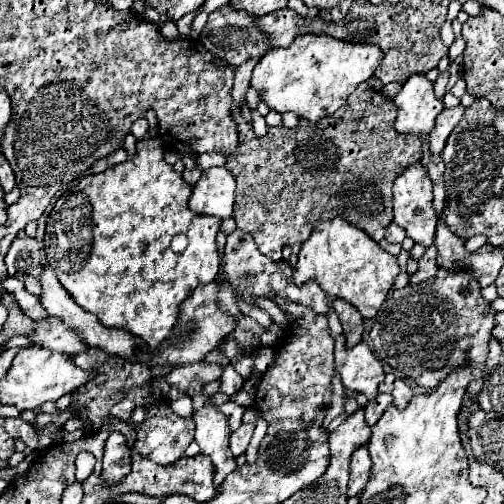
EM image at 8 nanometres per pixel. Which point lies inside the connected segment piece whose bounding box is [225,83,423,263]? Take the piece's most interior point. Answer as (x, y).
(344, 166)

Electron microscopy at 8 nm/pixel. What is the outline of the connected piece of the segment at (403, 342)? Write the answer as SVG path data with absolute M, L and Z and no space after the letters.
M439 269L433 279L391 291L375 317L371 339L377 357L397 375L433 391L457 367L483 367L493 327L495 311L481 297L474 275L465 270Z

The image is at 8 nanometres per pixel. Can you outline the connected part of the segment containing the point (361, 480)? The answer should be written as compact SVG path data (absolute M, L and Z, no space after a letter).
M363 445L361 449L357 449L357 453L353 453L351 459L351 477L349 477L349 489L347 489L347 497L355 497L361 493L361 489L365 487L365 481L369 481L369 451Z

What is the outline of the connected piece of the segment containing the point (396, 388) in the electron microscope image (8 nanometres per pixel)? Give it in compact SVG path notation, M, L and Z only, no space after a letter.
M395 379L393 381L393 393L391 395L395 397L397 409L405 409L409 405L411 397L413 397L413 391L411 391L411 387L403 379Z

